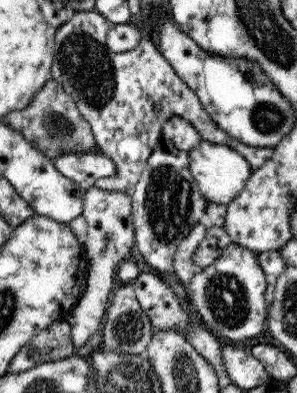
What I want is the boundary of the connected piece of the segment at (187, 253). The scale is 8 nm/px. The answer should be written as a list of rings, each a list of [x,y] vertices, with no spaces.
[[[205,221],[196,224],[175,251],[173,259],[174,272],[185,286],[191,282],[193,275],[198,271],[193,257],[199,243],[205,238],[206,228]]]

